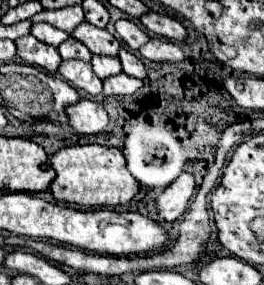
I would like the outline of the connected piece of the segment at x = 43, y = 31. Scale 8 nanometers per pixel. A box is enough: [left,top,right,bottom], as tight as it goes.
[31,24,69,46]

